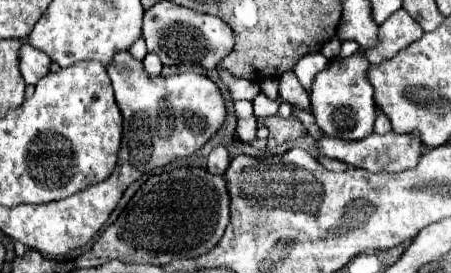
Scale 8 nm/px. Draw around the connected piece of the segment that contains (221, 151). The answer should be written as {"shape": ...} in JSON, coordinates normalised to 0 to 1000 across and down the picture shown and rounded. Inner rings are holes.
{"shape":[[[477,535],[463,564],[463,630],[472,637],[494,637],[508,608],[512,579],[508,579],[508,557],[499,535]]]}

